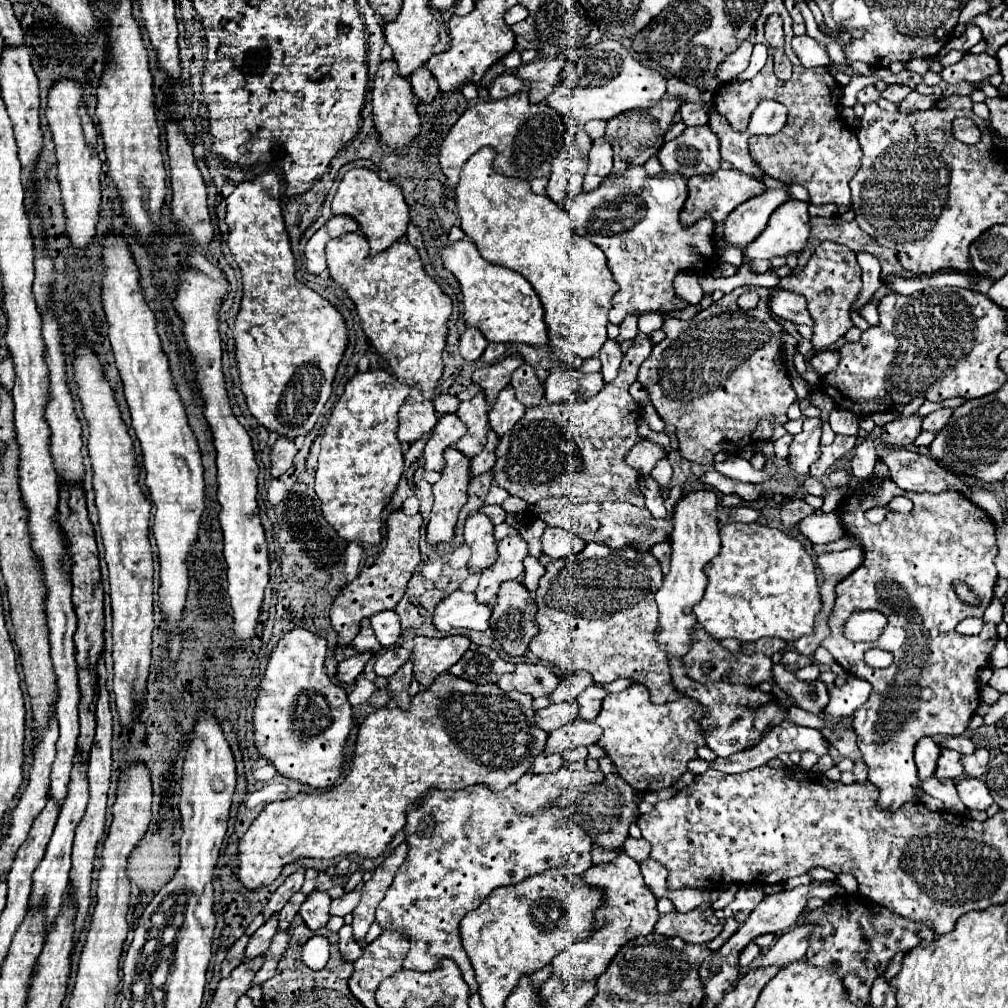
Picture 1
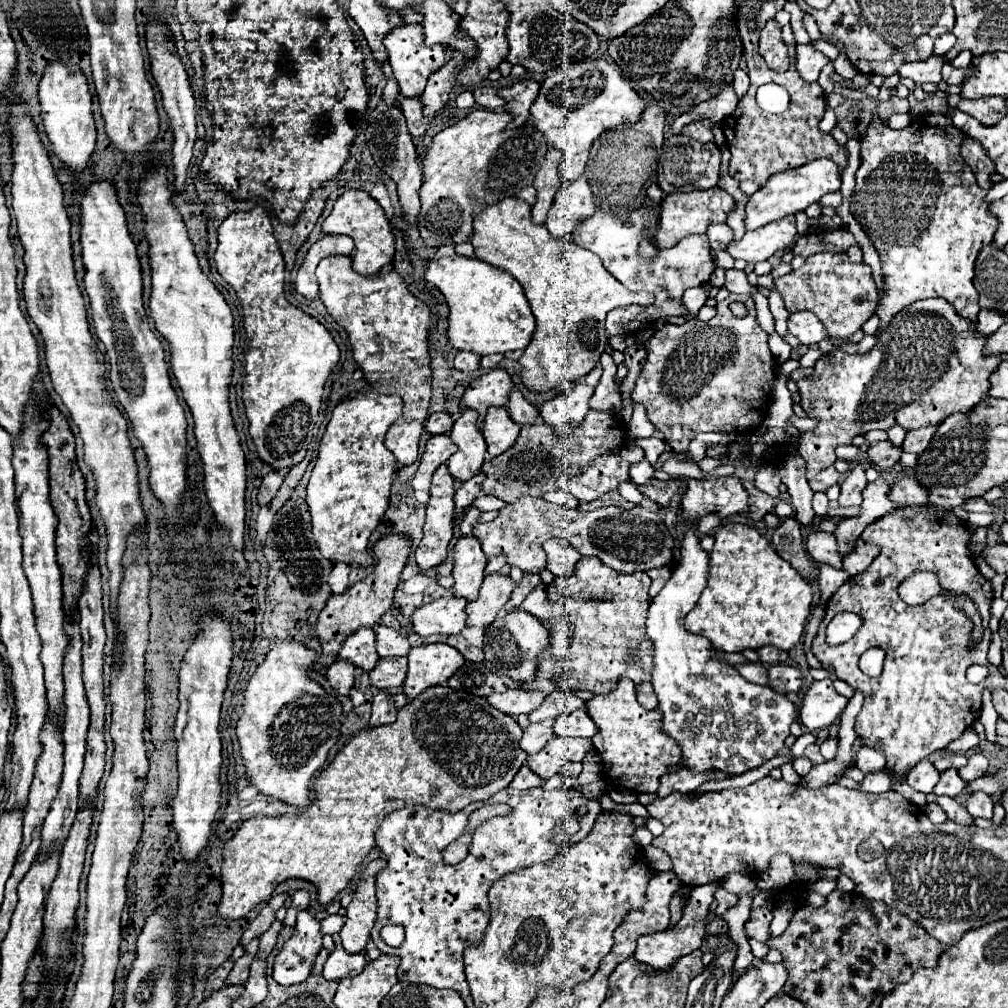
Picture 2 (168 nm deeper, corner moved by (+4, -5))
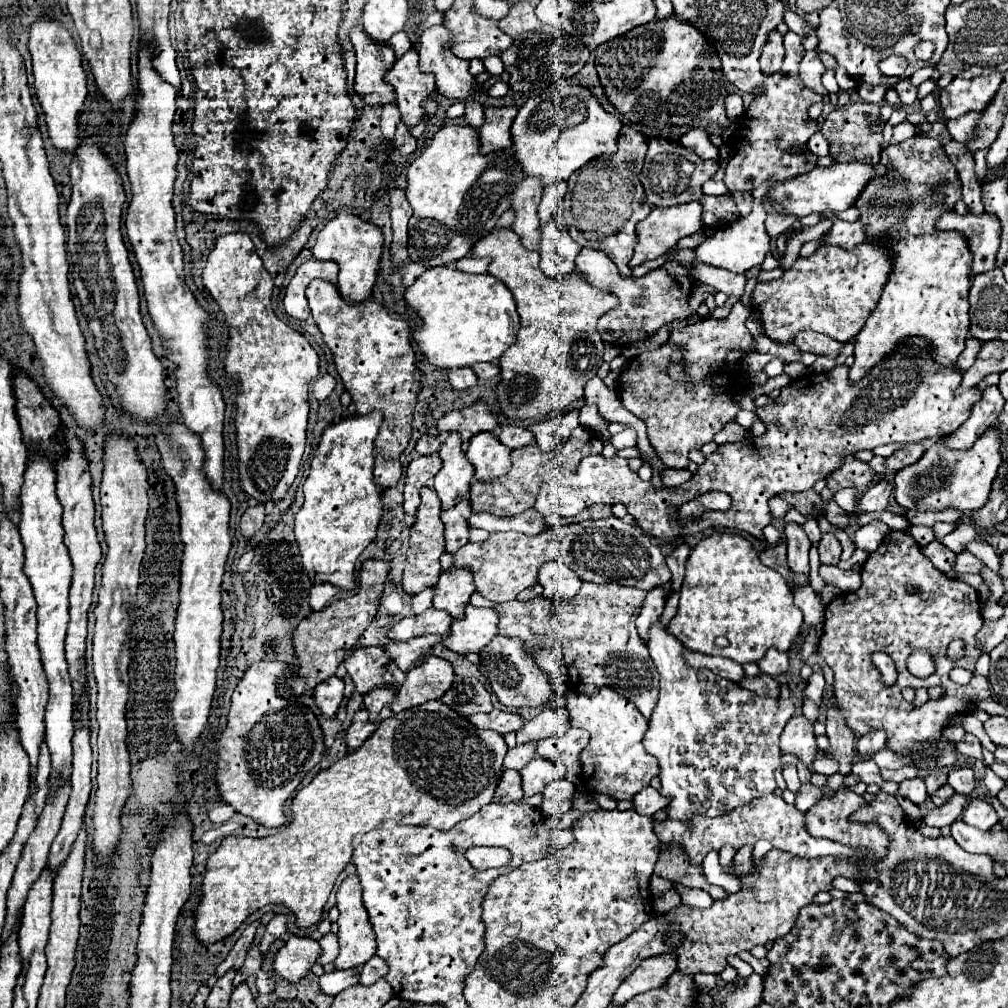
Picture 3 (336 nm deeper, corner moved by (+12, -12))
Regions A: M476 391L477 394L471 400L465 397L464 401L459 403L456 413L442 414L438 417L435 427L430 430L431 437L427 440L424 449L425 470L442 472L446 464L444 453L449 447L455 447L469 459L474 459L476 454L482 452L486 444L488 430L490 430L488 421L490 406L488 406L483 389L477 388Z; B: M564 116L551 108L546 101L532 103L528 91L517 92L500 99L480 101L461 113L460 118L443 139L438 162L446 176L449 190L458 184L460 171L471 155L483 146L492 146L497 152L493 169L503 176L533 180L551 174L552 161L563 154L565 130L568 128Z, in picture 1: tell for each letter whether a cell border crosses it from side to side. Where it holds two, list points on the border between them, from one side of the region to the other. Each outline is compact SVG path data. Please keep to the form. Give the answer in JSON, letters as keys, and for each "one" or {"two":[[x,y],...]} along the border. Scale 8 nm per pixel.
{"A":{"two":[[456,413],[466,429],[454,446]]},"B":"one"}

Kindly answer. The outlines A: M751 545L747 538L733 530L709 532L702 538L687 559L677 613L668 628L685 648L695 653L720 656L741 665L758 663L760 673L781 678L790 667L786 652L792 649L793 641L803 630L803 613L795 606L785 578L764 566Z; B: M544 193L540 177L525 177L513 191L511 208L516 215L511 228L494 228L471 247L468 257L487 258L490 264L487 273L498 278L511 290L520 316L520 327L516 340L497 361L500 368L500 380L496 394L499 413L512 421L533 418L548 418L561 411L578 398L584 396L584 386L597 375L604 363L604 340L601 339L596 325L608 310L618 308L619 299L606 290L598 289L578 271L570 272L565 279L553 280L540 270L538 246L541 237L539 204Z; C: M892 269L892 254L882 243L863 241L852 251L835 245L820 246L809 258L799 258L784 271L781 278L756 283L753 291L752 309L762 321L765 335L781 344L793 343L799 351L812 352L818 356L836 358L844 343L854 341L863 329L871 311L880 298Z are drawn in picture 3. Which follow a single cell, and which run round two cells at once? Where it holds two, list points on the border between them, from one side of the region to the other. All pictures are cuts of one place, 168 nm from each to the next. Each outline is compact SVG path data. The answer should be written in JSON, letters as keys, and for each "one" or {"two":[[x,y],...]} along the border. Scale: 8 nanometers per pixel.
{"A":{"two":[[785,653],[772,646],[758,662]]},"B":{"two":[[510,228],[528,249],[537,251]]},"C":{"two":[[792,342],[791,339],[797,332],[802,329],[811,329],[825,333],[842,344]]}}

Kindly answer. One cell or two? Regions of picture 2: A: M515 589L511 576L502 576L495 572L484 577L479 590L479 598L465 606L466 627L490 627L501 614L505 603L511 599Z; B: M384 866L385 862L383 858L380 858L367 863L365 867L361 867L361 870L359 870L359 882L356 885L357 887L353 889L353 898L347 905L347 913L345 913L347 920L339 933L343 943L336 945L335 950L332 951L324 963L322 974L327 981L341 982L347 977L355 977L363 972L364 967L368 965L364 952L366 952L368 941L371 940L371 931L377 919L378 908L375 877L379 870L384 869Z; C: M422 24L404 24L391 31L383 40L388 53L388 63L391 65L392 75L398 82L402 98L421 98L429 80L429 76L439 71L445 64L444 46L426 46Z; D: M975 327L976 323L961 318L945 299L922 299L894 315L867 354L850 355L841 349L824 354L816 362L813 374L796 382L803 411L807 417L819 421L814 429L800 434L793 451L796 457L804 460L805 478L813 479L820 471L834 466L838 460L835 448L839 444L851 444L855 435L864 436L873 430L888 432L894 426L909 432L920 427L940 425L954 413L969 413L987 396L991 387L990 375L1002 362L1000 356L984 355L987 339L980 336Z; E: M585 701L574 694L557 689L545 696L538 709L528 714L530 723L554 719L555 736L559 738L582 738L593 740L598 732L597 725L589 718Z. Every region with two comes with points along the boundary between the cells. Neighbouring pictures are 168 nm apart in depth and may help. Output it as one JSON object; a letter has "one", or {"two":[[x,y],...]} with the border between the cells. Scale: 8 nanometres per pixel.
{"A":"one","B":{"two":[[342,944],[342,948],[348,953],[360,952],[363,954]]},"C":"one","D":"one","E":{"two":[[583,707],[560,715],[556,720]]}}

